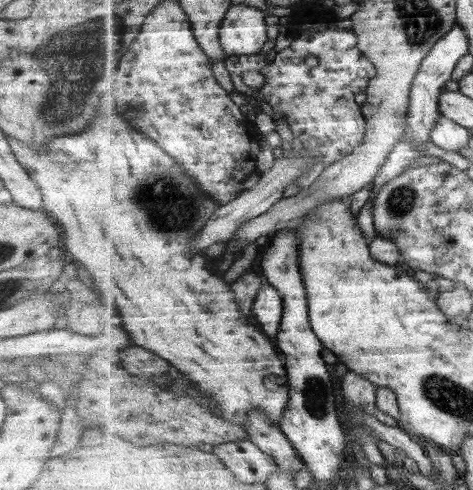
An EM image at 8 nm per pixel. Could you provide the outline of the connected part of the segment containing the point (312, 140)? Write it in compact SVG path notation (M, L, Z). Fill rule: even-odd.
M334 20L300 24L299 27L303 28L304 37L300 35L292 40L289 47L276 53L271 62L268 62L264 54L227 56L226 68L230 71L236 91L250 101L256 97L264 99L275 113L283 115L292 134L300 140L304 149L321 155L321 158L302 173L296 181L299 187L307 188L323 174L326 168L354 153L358 145L364 143L367 121L363 111L360 111L361 105L356 103L356 95L367 93L369 82L377 77L377 67L357 47L356 35L353 35L350 30L336 26ZM310 55L318 58L319 64L316 67L306 65L306 57ZM244 71L260 73L265 79L264 86L254 89L244 85L244 79L242 79Z

